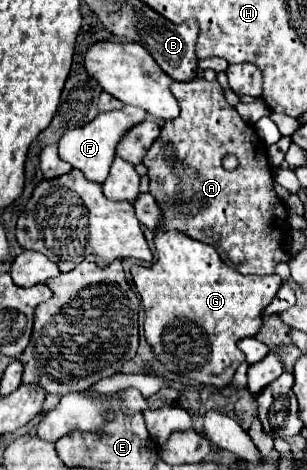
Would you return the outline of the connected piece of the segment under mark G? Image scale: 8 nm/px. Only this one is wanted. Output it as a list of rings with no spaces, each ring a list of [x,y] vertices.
[[[159,231],[155,235],[155,249],[157,261],[153,265],[131,267],[131,277],[145,309],[145,339],[151,345],[153,355],[165,365],[167,371],[179,377],[187,377],[193,383],[203,383],[213,389],[229,387],[235,369],[245,361],[243,351],[237,347],[237,341],[259,333],[263,325],[263,309],[273,301],[277,289],[281,287],[281,277],[241,275],[221,261],[215,247],[195,241],[183,233]]]

